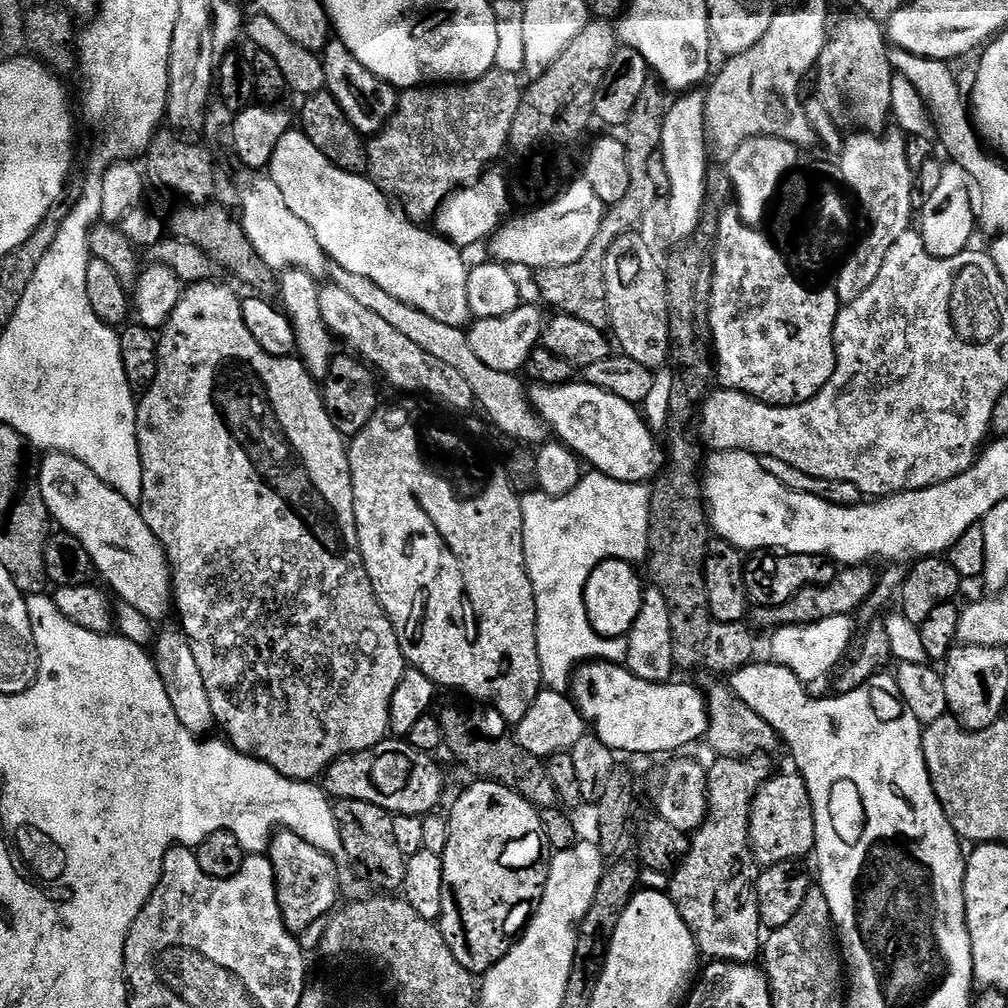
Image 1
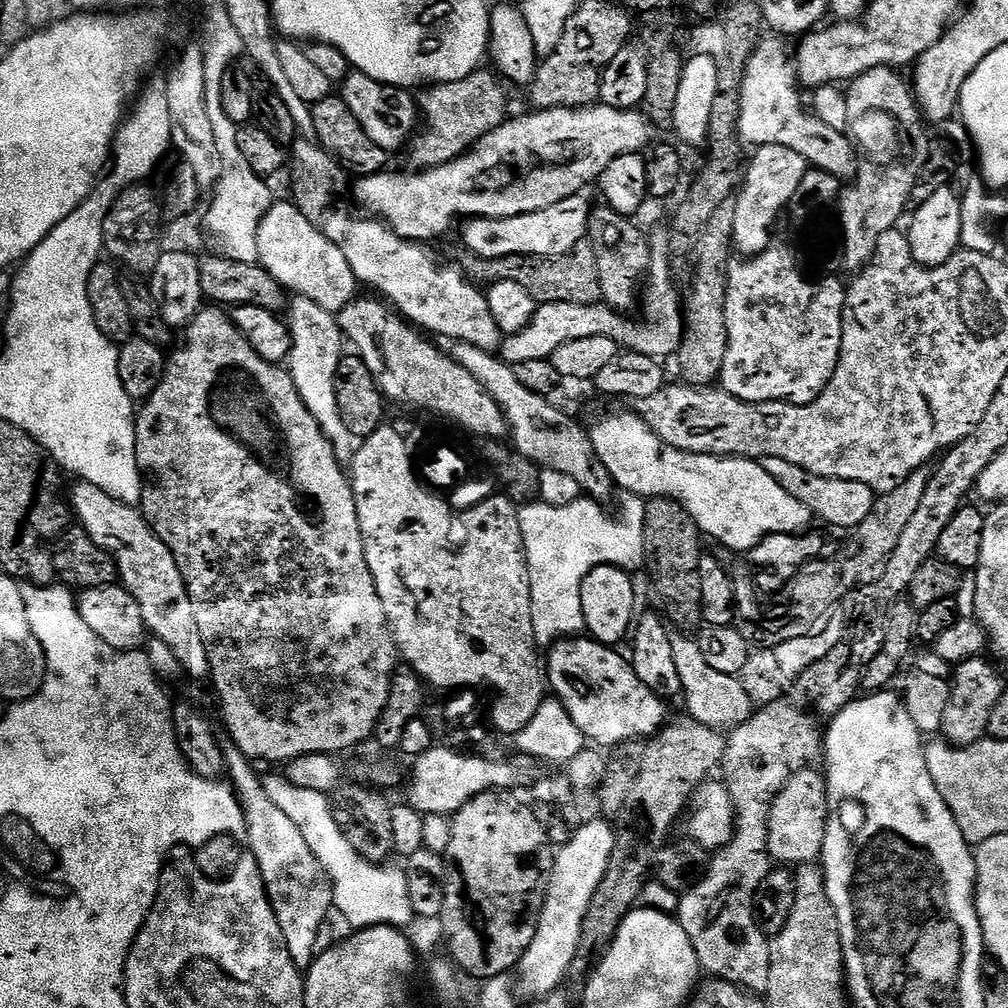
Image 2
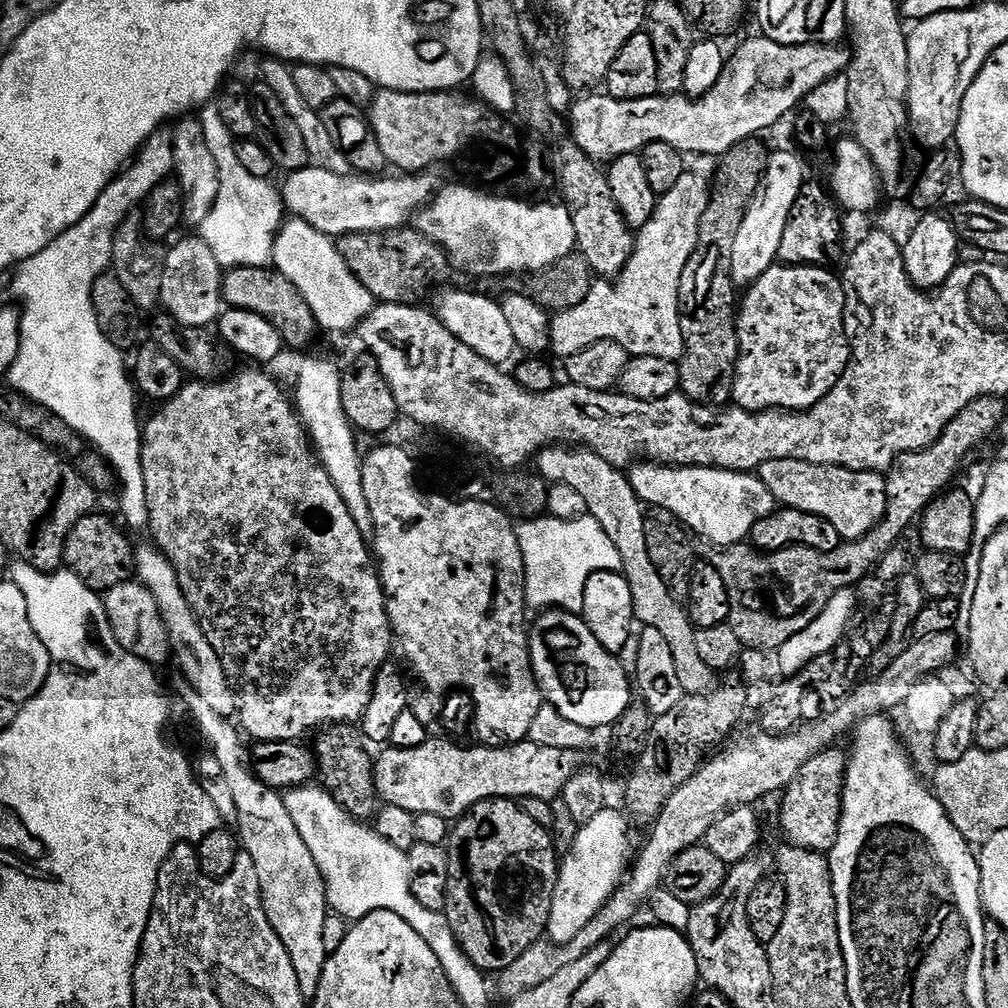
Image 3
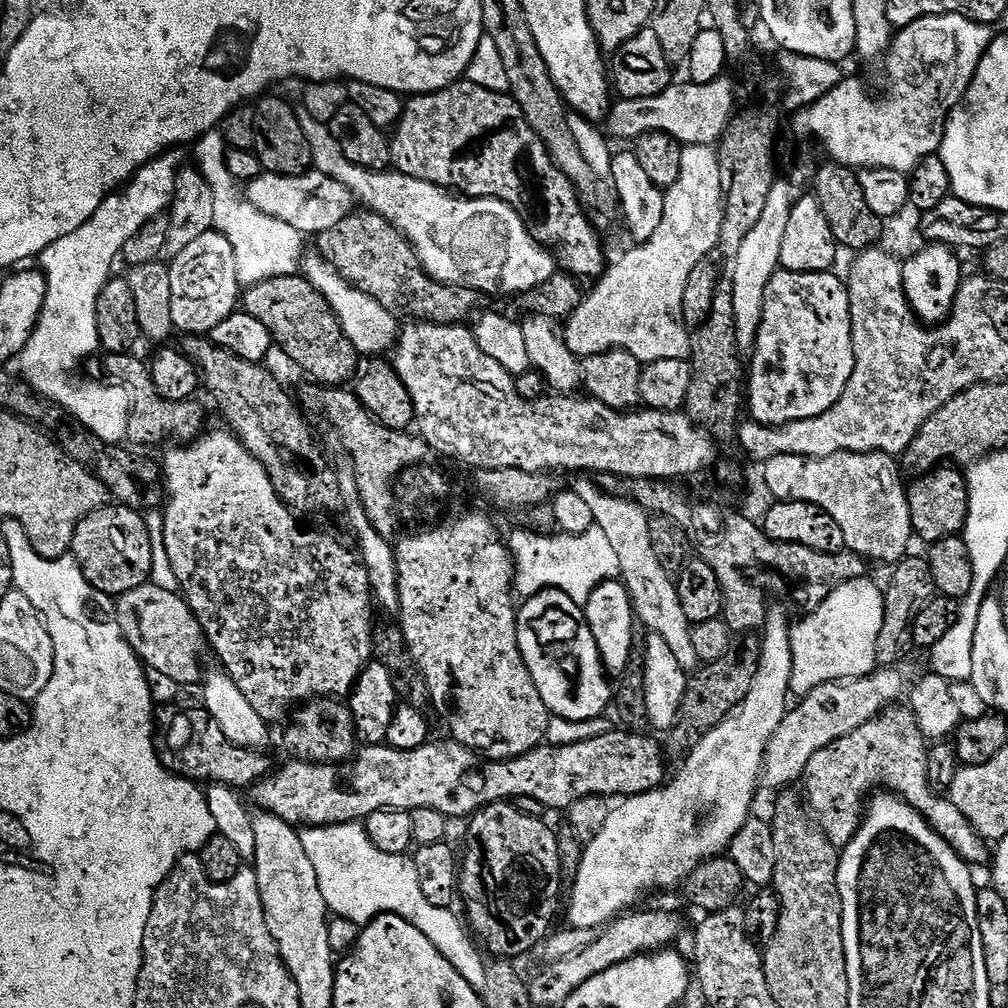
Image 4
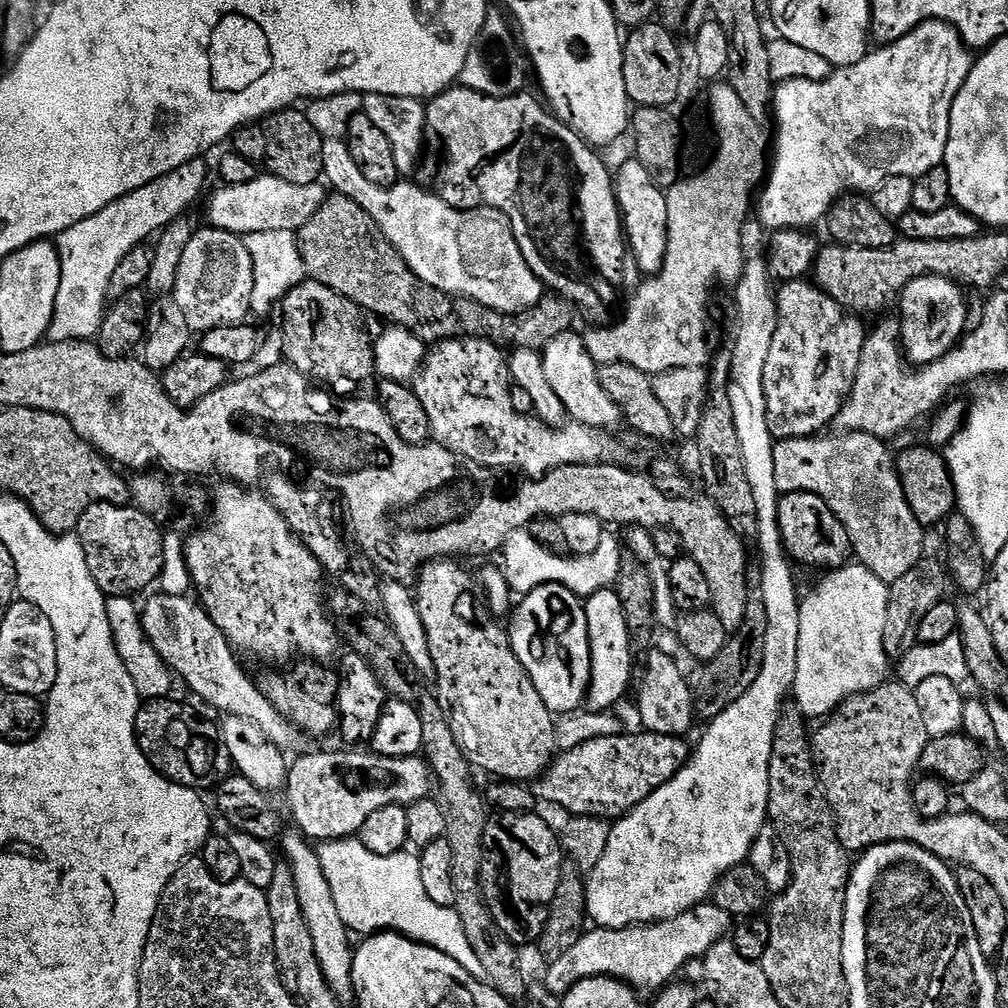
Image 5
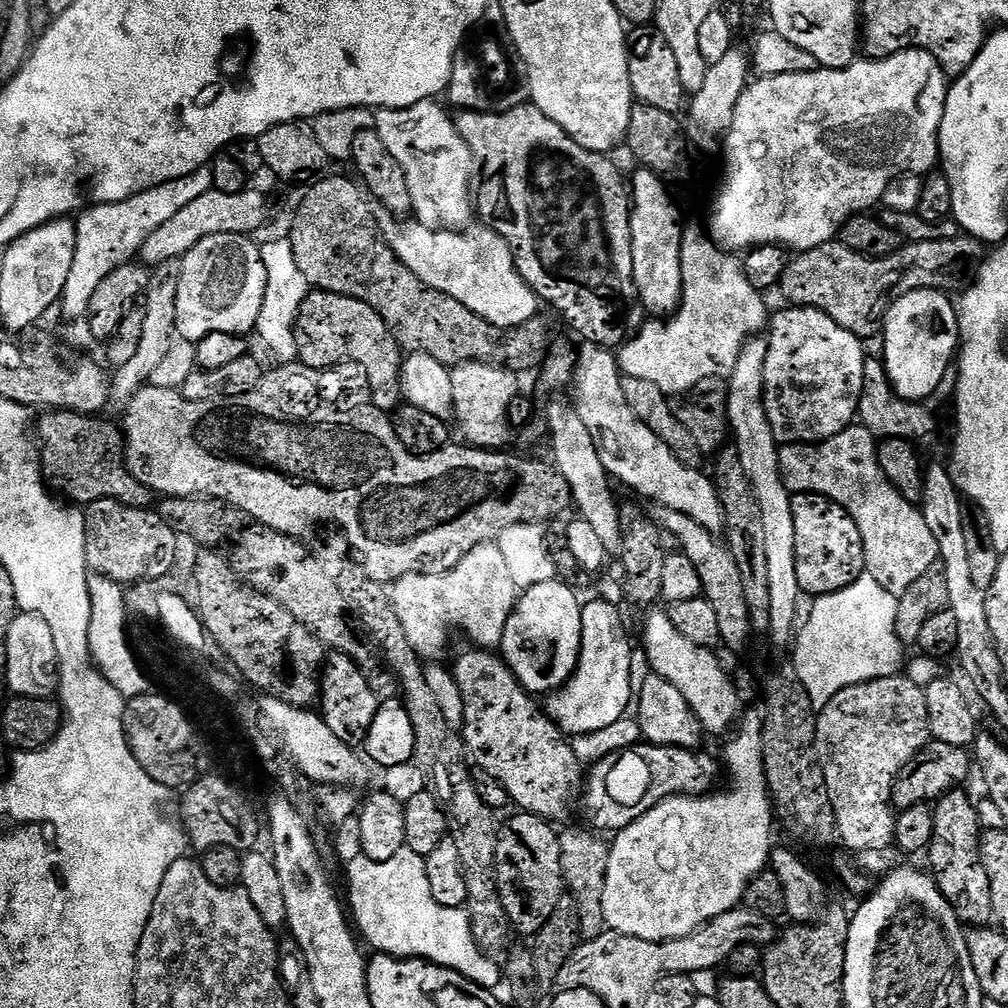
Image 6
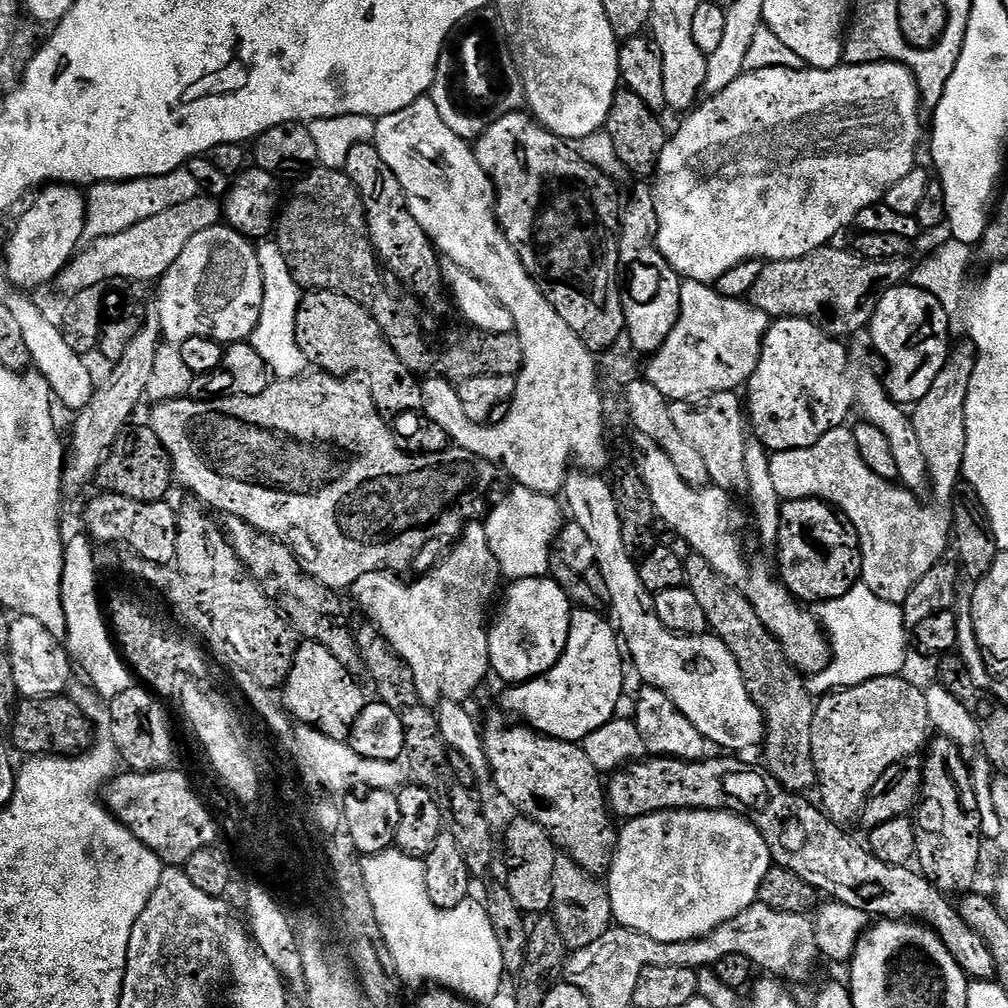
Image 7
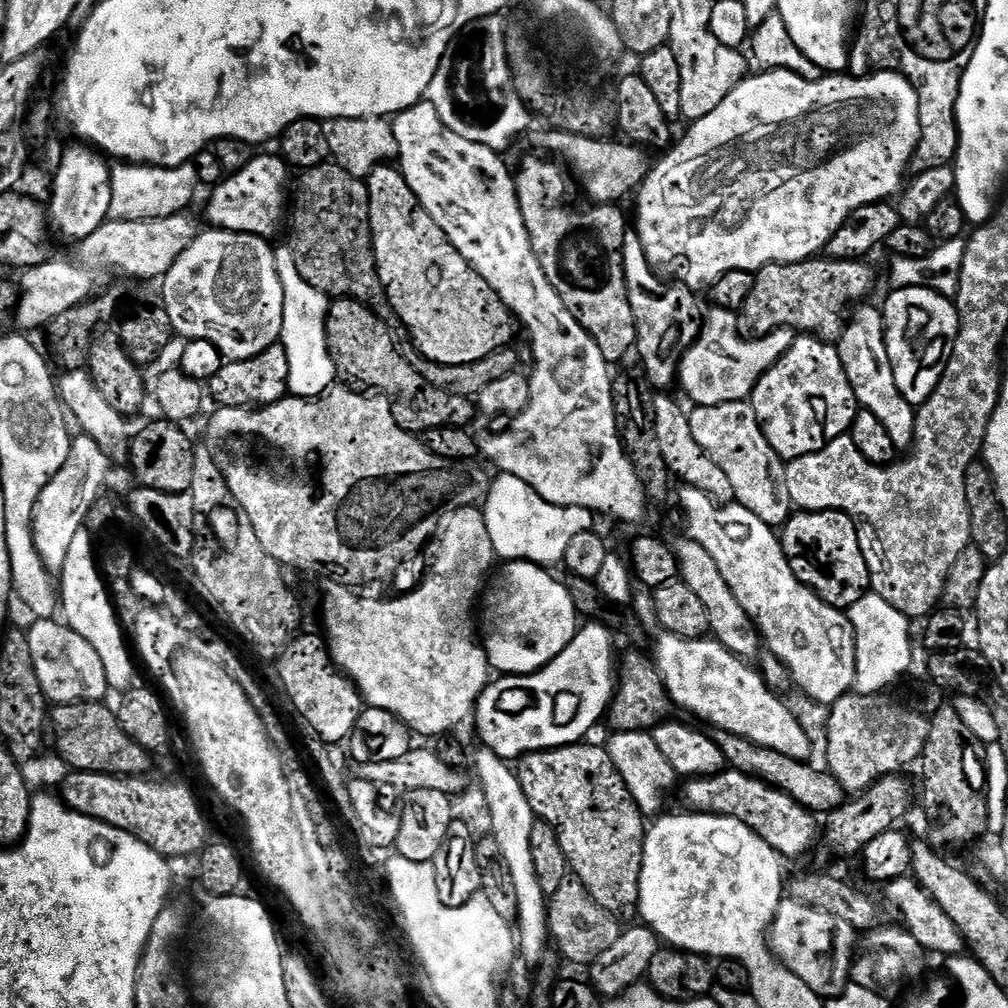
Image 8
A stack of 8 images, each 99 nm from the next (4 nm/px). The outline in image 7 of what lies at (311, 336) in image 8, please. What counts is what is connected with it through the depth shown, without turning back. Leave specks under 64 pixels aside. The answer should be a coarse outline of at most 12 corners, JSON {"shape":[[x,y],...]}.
{"shape":[[259,245],[264,302],[250,342],[273,373],[299,377],[303,289],[285,249]]}

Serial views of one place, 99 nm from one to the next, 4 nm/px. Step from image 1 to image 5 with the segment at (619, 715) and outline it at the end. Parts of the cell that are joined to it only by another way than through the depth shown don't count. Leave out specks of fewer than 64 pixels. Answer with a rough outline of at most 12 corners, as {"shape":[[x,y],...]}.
{"shape":[[527,593],[507,625],[518,662],[553,714],[592,679],[581,597]]}

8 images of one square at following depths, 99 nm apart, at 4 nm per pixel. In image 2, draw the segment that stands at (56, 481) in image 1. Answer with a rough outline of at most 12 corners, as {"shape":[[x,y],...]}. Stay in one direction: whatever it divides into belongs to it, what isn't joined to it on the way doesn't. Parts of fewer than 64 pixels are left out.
{"shape":[[76,482],[79,527],[114,558],[147,631],[207,679],[182,570],[139,507]]}

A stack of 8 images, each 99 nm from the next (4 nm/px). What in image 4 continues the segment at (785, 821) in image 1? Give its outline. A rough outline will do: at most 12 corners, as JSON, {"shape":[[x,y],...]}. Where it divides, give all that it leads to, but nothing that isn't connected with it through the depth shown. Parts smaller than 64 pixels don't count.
{"shape":[[911,707],[813,754],[802,792],[837,850],[889,784],[969,866],[990,848],[932,787]]}

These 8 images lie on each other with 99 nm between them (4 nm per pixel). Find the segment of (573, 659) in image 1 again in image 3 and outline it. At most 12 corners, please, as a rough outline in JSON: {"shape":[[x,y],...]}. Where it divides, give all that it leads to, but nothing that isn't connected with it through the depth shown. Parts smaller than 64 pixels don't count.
{"shape":[[587,514],[516,528],[529,609],[583,613],[596,572],[623,566]]}

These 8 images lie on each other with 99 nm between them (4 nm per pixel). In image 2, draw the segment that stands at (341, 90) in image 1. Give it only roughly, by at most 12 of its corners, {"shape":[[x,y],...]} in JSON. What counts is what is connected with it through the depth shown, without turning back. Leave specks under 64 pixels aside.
{"shape":[[349,71],[342,95],[382,150],[395,154],[421,119],[409,89]]}

